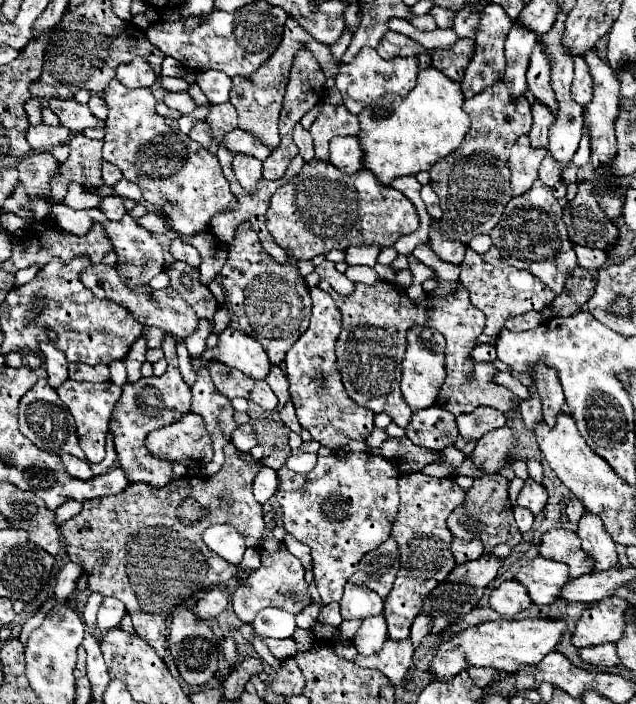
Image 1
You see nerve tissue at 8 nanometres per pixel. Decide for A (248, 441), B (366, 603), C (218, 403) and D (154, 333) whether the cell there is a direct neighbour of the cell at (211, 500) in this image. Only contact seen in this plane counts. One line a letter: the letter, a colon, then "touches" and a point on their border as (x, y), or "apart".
A: touches (236, 447)
B: apart
C: touches (222, 464)
D: apart

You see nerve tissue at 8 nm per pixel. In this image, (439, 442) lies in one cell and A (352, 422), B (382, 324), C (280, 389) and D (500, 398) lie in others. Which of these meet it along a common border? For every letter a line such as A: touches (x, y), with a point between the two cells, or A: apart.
A: apart
B: touches (409, 421)
C: apart
D: touches (446, 410)

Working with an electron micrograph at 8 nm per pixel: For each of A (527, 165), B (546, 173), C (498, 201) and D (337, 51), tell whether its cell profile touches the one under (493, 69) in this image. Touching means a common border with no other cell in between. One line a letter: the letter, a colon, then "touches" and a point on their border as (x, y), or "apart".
A: apart
B: apart
C: touches (483, 89)
D: apart

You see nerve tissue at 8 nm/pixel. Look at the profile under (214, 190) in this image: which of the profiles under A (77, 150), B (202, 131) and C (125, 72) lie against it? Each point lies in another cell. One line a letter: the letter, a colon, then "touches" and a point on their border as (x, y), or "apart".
A: touches (102, 148)
B: touches (201, 145)
C: touches (131, 87)

